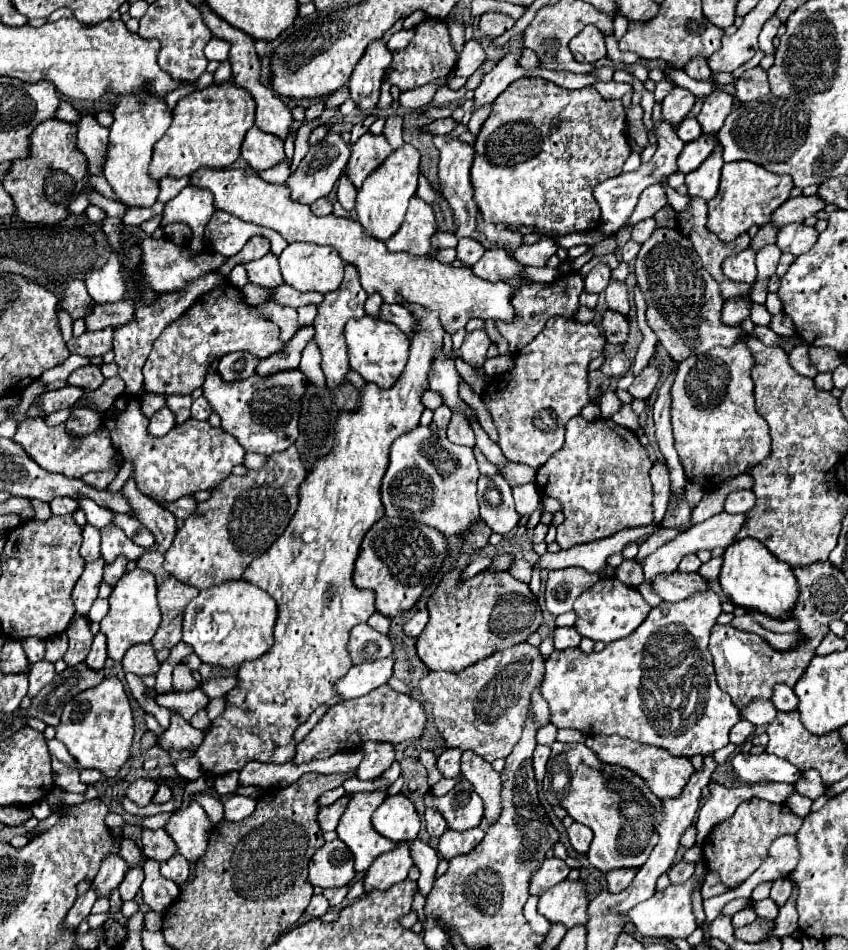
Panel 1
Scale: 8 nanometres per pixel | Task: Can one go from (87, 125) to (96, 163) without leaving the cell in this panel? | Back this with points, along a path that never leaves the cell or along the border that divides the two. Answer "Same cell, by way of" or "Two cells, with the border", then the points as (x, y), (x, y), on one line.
Same cell, by way of (88, 144)

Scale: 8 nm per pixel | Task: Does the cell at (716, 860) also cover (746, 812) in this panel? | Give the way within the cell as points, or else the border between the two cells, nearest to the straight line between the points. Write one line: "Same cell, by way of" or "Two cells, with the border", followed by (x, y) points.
Same cell, by way of (727, 843), (741, 831)

